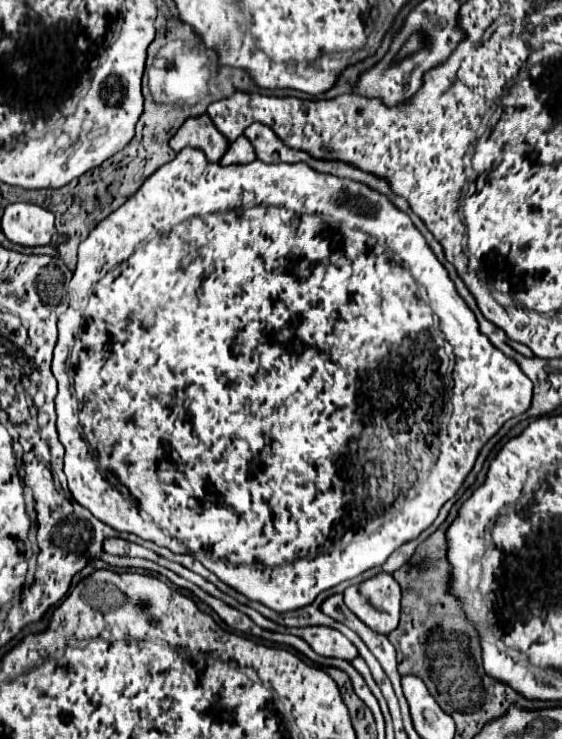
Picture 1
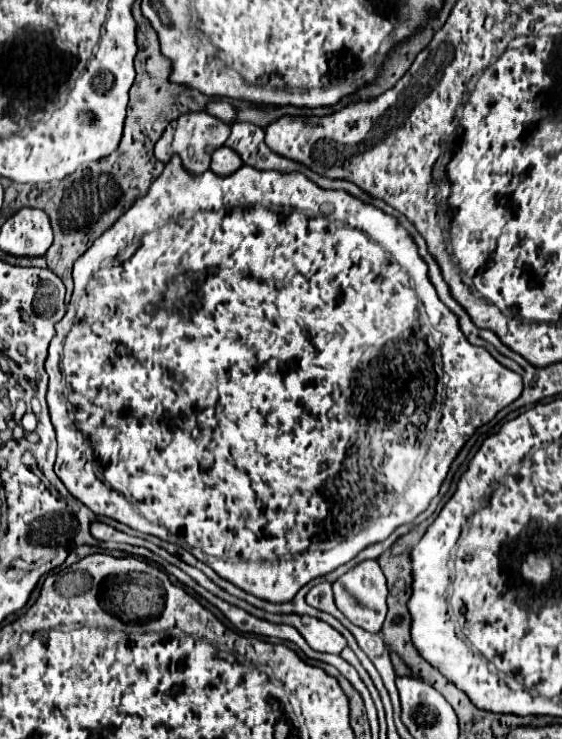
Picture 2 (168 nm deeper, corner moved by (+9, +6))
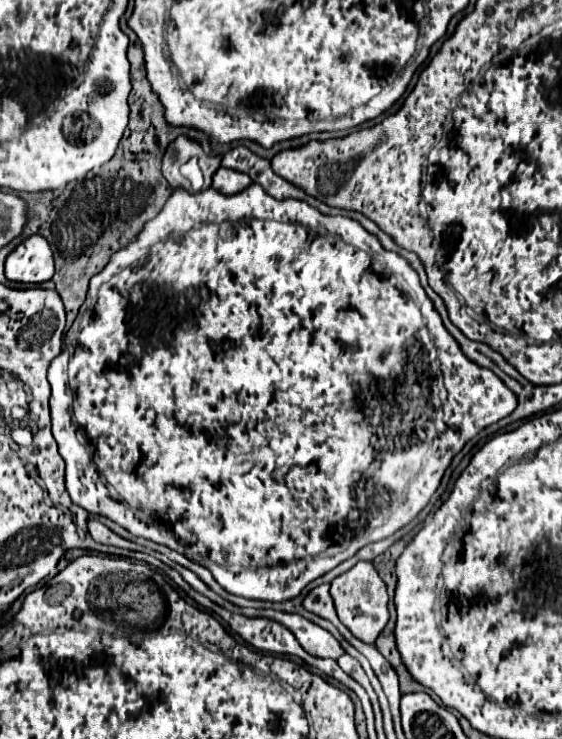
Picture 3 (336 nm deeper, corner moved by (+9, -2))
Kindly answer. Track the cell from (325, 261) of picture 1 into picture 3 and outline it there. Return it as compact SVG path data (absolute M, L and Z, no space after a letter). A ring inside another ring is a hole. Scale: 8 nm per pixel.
M251 183L247 189L243 189L241 193L235 193L235 195L217 193L213 187L203 189L199 193L187 193L183 187L173 189L171 197L163 205L163 209L157 213L157 217L147 221L143 225L143 229L125 247L121 247L117 253L113 253L109 263L101 271L103 273L95 273L89 279L87 297L85 297L81 309L79 309L77 319L73 321L71 329L64 336L65 349L52 360L47 373L47 379L51 386L51 396L49 398L51 431L57 445L59 445L59 453L65 461L67 493L69 493L71 501L75 505L83 507L85 511L95 513L95 515L103 515L103 517L115 521L117 525L121 525L123 529L127 529L131 535L167 545L169 549L175 549L175 551L183 553L193 563L199 563L199 565L207 567L213 573L215 581L227 593L233 593L233 595L241 595L241 597L257 599L257 601L273 601L273 603L295 599L305 589L307 583L311 583L313 579L329 573L339 563L353 557L361 547L365 547L369 543L375 543L375 541L381 541L381 539L393 535L395 531L403 529L429 503L431 495L437 491L437 487L443 479L445 469L449 467L451 459L463 449L463 445L467 441L471 441L481 429L485 429L485 427L493 425L495 421L507 417L517 407L517 395L491 369L485 369L485 367L481 367L481 365L477 365L477 363L473 363L465 357L465 353L461 351L455 337L451 337L451 333L447 333L447 329L443 327L439 313L421 287L417 271L399 253L383 249L379 239L375 235L371 235L367 229L363 229L363 225L355 219L349 219L349 217L343 217L343 215L323 215L321 211L317 211L309 203L297 201L297 199L277 201L275 197L269 197L269 193L265 193L265 189L261 189L261 185L255 185L255 183ZM141 307L147 307L147 309L141 309ZM421 327L423 327L423 333L421 333ZM69 387L71 387L73 393L69 393ZM445 389L447 389L447 397L443 397ZM423 397L435 397L437 403L441 403L439 399L443 399L443 413L437 419L437 427L435 427L435 403L423 403L425 401ZM423 429L427 433L431 433L435 429L435 433L431 433L431 435L425 433L425 437L423 435L419 437L419 433ZM113 489L117 491L119 497L109 495L109 491L113 491ZM129 509L131 509L131 515L129 515Z

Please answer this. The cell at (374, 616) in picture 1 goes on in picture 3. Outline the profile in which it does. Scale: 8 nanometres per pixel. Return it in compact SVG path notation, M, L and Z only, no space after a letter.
M359 561L353 569L349 569L347 573L339 575L333 583L331 583L331 597L335 601L335 609L339 619L345 623L345 627L361 641L365 643L373 643L383 627L389 621L389 611L387 611L387 587L383 583L383 579L379 577L379 573L375 571L373 563L369 561Z

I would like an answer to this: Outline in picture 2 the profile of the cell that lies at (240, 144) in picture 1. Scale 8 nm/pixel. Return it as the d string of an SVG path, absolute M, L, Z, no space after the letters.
M227 147L217 149L217 151L213 153L213 159L211 159L211 171L217 173L217 175L235 173L241 165L243 165L241 157L239 157L233 149L227 149Z

